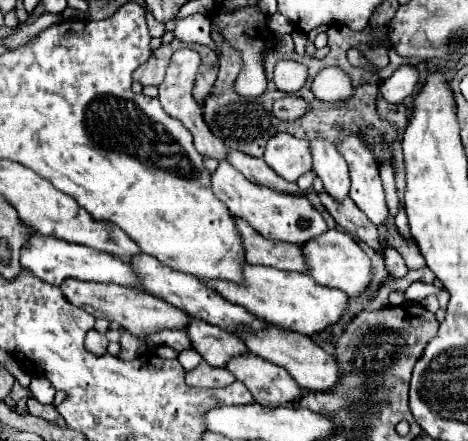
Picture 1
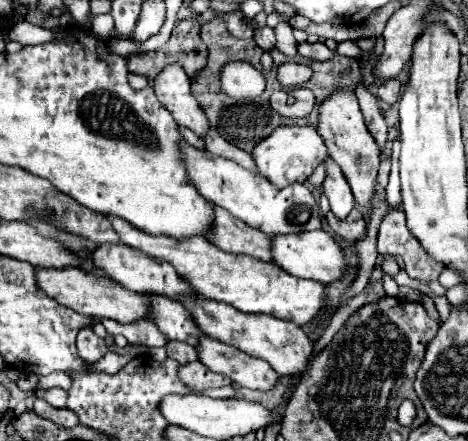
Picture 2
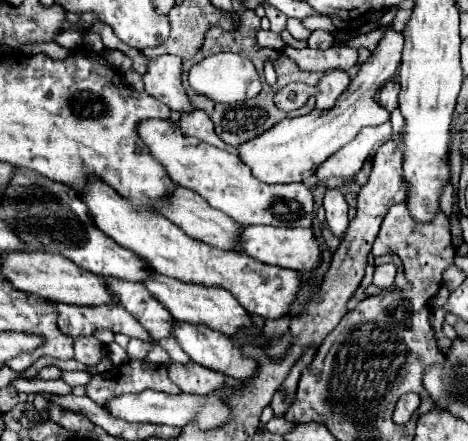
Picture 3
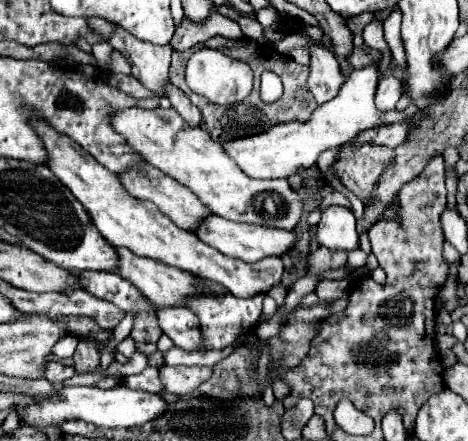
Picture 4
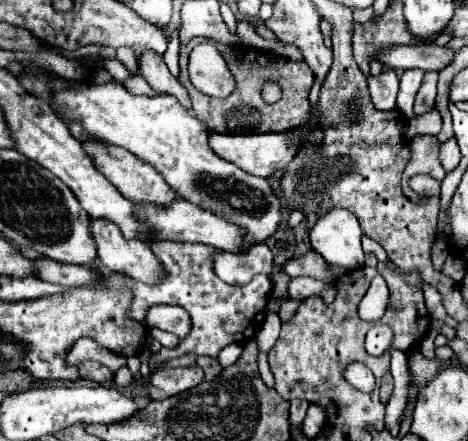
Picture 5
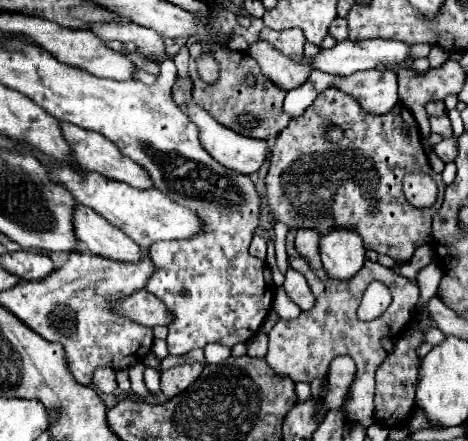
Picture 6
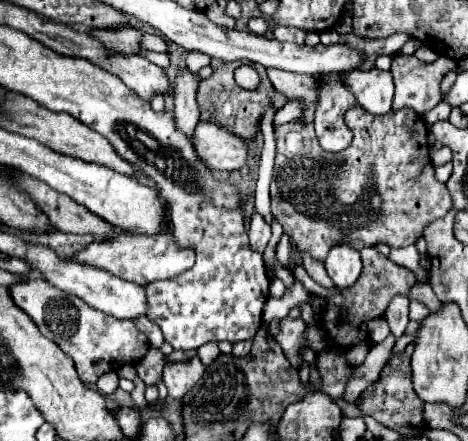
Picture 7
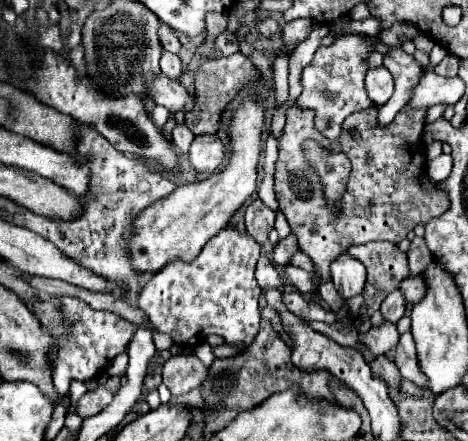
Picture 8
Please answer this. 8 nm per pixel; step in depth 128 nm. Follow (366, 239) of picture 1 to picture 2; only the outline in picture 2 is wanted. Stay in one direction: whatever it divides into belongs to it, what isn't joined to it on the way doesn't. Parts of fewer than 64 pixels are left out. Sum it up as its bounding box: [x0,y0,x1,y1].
[326,208,366,242]

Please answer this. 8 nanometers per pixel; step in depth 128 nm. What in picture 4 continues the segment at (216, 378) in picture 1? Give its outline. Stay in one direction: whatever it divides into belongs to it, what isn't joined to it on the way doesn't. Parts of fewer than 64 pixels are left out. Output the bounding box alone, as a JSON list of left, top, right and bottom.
[160,366,212,396]

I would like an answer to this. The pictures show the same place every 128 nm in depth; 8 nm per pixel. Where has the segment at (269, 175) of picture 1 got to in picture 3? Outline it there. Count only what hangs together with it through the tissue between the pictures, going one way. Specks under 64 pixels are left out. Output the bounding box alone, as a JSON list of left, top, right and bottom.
[180,110,236,152]

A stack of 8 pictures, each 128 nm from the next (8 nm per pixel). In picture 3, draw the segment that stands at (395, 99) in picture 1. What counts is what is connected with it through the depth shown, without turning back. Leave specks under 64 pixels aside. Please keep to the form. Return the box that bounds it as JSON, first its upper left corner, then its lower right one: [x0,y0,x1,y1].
[378,80,400,112]

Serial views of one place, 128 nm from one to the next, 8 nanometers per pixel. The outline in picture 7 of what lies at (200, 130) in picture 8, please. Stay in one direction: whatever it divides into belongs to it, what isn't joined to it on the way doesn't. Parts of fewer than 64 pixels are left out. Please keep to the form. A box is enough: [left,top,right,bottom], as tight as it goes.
[198,60,288,138]

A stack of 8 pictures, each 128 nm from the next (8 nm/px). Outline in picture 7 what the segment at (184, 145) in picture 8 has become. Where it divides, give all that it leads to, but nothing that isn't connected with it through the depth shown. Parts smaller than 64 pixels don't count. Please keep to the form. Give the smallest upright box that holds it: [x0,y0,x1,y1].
[174,65,212,136]

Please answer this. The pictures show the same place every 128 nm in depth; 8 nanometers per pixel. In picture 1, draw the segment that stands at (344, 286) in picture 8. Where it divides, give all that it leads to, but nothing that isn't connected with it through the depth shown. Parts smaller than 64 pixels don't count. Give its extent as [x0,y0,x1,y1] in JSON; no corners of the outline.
[312,142,350,202]

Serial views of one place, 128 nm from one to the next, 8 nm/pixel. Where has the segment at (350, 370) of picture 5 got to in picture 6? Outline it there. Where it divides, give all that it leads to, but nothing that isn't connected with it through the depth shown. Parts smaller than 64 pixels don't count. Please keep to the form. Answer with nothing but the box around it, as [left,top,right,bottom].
[326,356,356,408]

